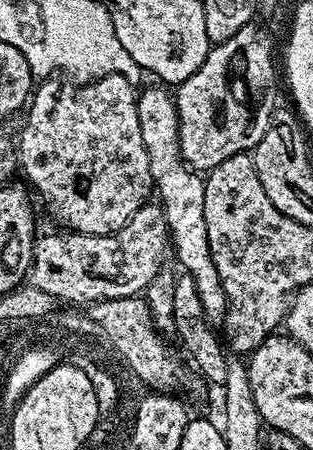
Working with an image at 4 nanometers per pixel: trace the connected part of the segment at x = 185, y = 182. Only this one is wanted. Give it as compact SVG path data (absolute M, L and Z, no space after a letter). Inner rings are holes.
M155 86L138 93L140 129L143 144L148 152L148 166L165 214L172 247L177 248L177 258L182 269L190 275L201 300L202 312L210 325L224 323L227 313L226 294L218 268L214 264L205 224L204 179L185 163L178 142L178 112L176 101L168 89Z

